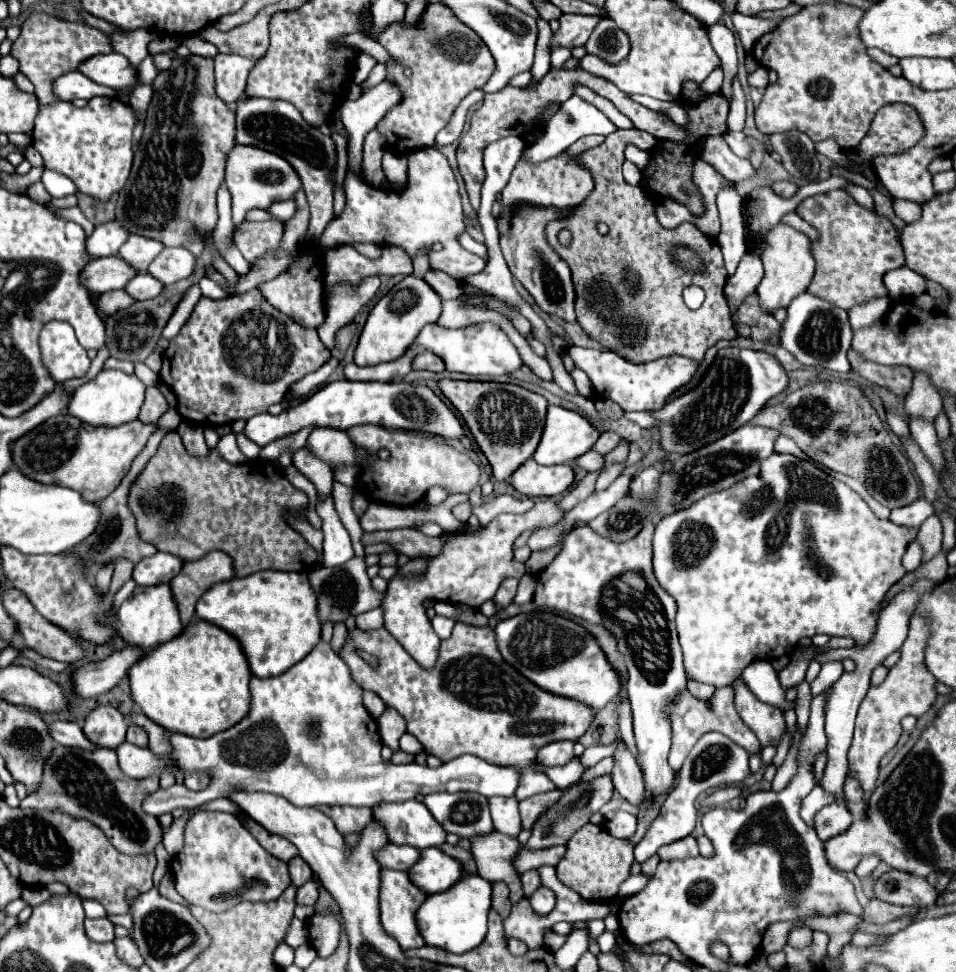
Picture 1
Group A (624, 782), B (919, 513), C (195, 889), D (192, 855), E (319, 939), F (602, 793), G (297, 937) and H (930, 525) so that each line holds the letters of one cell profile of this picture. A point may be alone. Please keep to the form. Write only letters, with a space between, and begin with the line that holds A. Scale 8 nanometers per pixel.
A
B
C D
E
F
G
H

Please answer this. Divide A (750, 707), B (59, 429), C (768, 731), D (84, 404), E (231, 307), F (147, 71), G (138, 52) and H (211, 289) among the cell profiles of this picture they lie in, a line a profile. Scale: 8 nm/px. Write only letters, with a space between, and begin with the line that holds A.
A C
B
D
E
F
G
H

